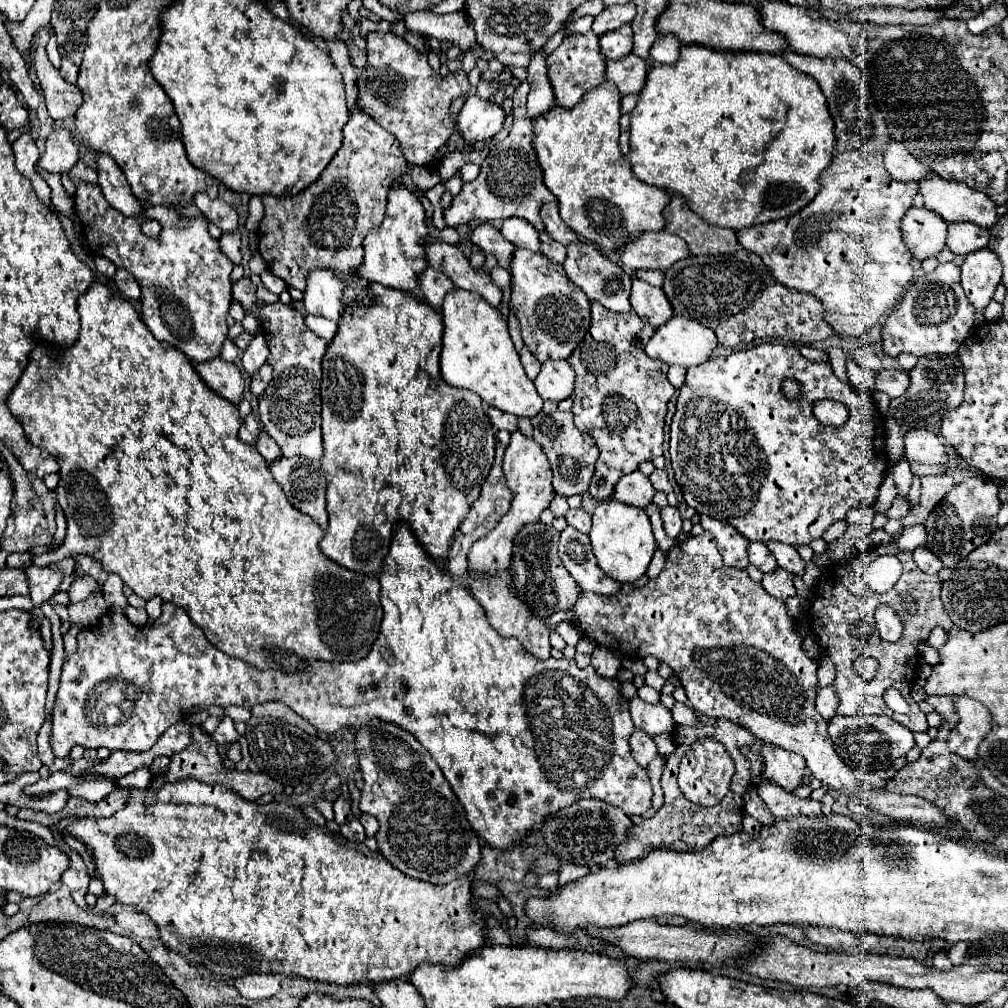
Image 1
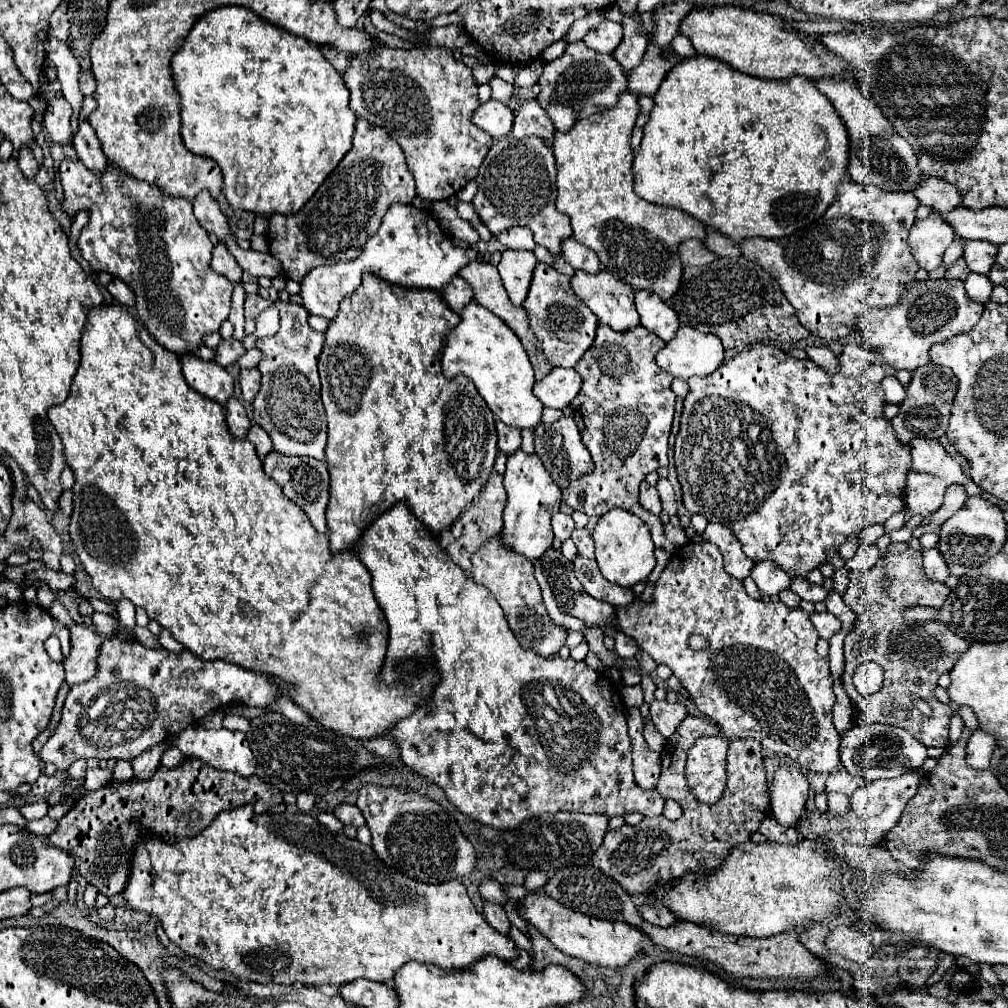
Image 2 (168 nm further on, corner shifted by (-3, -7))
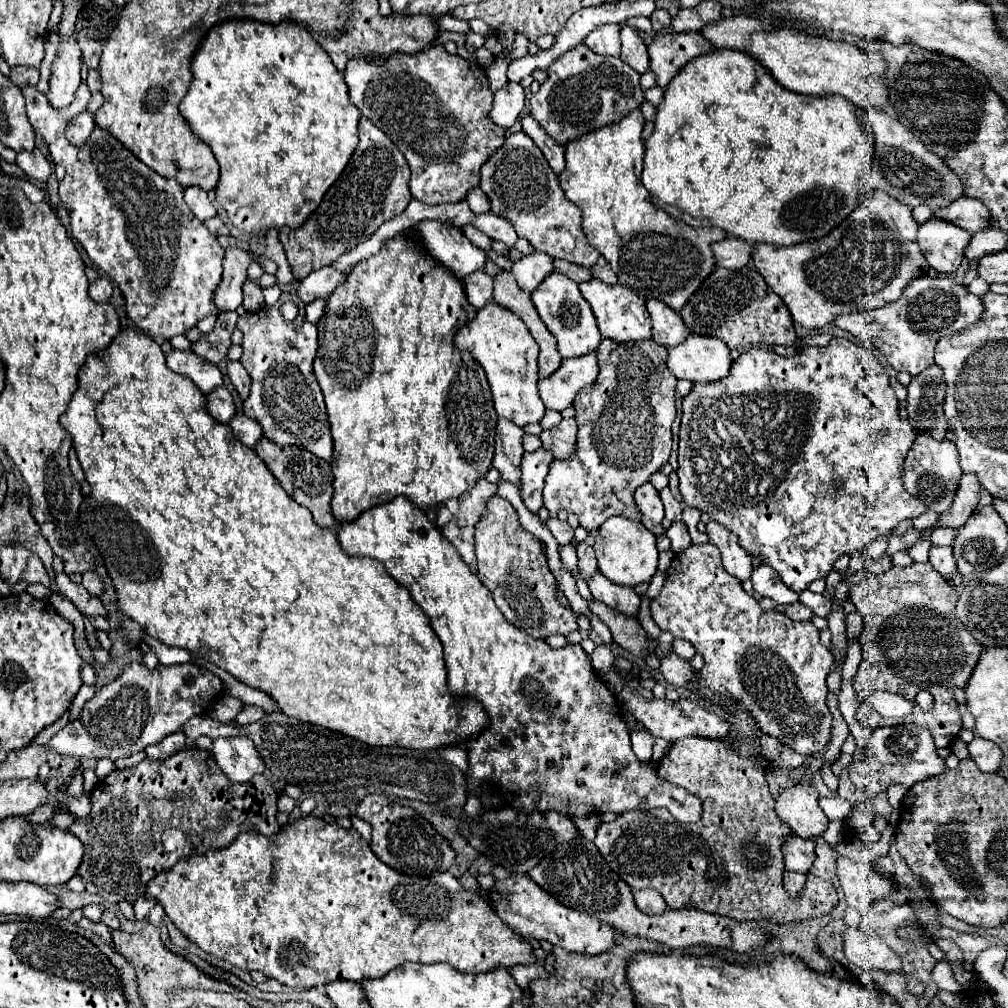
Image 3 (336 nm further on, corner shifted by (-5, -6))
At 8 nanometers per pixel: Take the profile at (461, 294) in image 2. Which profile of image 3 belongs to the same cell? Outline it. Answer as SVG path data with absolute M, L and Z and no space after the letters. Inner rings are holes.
M476 271L462 279L468 303L474 309L482 309L488 301L492 301L492 277L484 271Z

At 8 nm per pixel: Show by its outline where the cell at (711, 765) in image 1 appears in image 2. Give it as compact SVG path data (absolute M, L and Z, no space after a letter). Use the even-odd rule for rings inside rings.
M690 540L688 544L680 546L666 570L660 574L658 582L656 582L656 594L652 598L650 604L644 604L640 602L638 598L634 600L634 604L630 606L624 606L624 608L616 608L616 618L618 618L618 628L636 640L636 644L646 650L654 660L656 664L666 664L672 668L672 672L680 678L682 686L690 692L690 698L694 700L694 704L698 706L698 710L706 716L706 718L712 718L716 720L716 724L720 726L722 730L722 738L704 738L704 740L698 740L694 750L688 752L688 762L686 762L686 776L688 776L688 784L694 792L694 796L704 802L704 804L714 804L718 802L718 798L722 796L724 788L726 788L726 744L728 744L728 738L730 736L736 736L736 738L754 738L758 742L762 742L764 750L768 752L776 752L776 754L782 754L782 756L790 756L794 762L798 762L800 766L812 770L812 772L836 772L840 770L840 758L838 758L838 746L840 746L840 736L832 724L832 706L834 706L834 692L832 692L832 676L830 676L830 662L828 658L820 658L816 654L816 642L818 642L818 632L814 630L812 622L810 622L810 616L802 610L802 608L788 608L784 606L782 602L764 602L764 600L754 600L746 594L744 586L742 586L742 580L736 580L732 576L726 574L724 566L722 566L722 554L716 546L712 546L710 542L704 542L704 540ZM690 634L704 634L710 642L710 648L708 650L692 650L688 646L688 638Z

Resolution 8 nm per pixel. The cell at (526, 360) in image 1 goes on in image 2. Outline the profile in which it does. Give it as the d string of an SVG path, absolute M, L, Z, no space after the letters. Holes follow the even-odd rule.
M474 260L474 262L470 262L466 268L460 270L460 276L462 276L470 286L474 286L474 288L472 288L472 290L474 290L474 300L476 300L478 304L482 304L484 308L492 310L496 316L500 316L500 318L514 330L514 334L518 334L518 338L522 340L524 348L528 350L530 362L532 362L534 372L536 372L536 380L542 380L542 378L552 370L552 366L550 366L550 362L546 362L546 356L542 354L542 342L538 342L538 338L536 338L534 332L530 330L526 310L524 310L524 308L516 308L516 306L510 302L510 298L508 298L508 294L506 294L506 288L502 286L502 280L500 280L500 274L498 274L496 266L492 266L492 264L488 264L488 262L478 262L478 260Z

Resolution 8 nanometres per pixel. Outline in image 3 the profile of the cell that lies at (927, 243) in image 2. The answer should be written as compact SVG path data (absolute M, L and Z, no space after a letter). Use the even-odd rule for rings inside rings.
M930 217L918 229L918 245L928 265L940 273L952 273L962 263L964 247L970 239L966 229L960 229L938 217Z

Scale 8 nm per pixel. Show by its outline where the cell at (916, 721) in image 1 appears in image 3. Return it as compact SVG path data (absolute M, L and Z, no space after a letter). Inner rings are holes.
M912 563L908 567L894 565L886 573L880 573L880 575L868 573L860 583L850 585L850 601L856 605L856 609L864 617L864 631L860 635L862 663L858 667L858 673L852 677L852 687L858 697L858 715L856 715L858 723L868 729L896 725L896 723L914 723L930 731L936 747L948 747L962 729L962 719L956 709L952 689L966 685L968 673L972 673L982 651L980 641L976 641L972 633L968 633L968 629L964 629L960 621L956 621L954 607L958 601L958 593L950 585L950 581L946 581L940 573L936 573L930 563ZM876 691L900 693L902 697L908 697L908 699L914 699L914 693L918 691L928 691L934 697L934 709L930 713L916 709L912 715L904 719L884 719L884 717L878 717L876 709L870 703L870 697Z

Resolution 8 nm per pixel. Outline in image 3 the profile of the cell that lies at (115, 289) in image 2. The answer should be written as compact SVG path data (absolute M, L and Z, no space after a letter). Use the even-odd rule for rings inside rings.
M100 277L98 281L94 281L94 283L90 285L88 291L90 291L90 297L92 297L94 301L106 303L106 301L110 301L114 287L112 287L112 283L110 283L106 277Z

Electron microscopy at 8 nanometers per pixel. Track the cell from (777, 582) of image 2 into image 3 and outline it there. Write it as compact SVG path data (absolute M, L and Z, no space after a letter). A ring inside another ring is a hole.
M760 565L754 569L752 583L754 583L754 591L758 591L762 597L776 601L778 605L788 605L792 601L798 601L798 593L788 585L784 585L780 575L772 571L768 565Z

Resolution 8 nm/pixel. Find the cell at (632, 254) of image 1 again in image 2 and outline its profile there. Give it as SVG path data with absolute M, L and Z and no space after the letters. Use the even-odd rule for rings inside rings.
M694 238L686 240L680 246L680 258L686 266L704 266L718 260L718 256L710 252L702 240L694 240Z

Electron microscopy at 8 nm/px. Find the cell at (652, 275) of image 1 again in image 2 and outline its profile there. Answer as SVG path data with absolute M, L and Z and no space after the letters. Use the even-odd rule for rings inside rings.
M624 92L618 104L606 112L592 114L590 118L580 120L572 126L570 132L556 132L552 152L556 156L558 168L558 198L556 208L570 216L572 238L580 244L594 250L602 262L602 268L622 282L634 286L636 290L650 290L658 294L664 302L672 298L678 290L678 282L682 278L682 260L678 258L678 246L688 238L706 238L706 228L702 222L686 216L682 210L664 208L650 204L634 194L634 176L632 176L632 128L636 124L636 116L640 112L638 94Z

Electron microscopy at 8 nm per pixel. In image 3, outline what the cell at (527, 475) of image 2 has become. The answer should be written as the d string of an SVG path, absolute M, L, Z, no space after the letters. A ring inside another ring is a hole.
M538 449L534 453L524 453L524 457L522 457L520 497L532 513L538 513L542 507L542 487L544 487L544 477L548 475L550 461L552 461L552 455L546 453L546 449Z

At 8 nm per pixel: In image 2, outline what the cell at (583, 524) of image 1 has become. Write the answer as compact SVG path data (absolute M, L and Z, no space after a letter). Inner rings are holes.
M574 530L572 532L572 540L578 546L578 554L586 556L586 558L594 558L594 540L588 534L588 530Z

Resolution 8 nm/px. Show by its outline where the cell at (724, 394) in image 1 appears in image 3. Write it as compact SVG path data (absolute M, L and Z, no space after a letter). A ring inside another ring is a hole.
M834 337L828 347L804 347L794 357L786 359L776 355L772 349L750 349L734 359L728 377L712 383L694 383L692 391L682 401L682 423L680 423L680 451L678 451L678 477L680 493L688 507L708 513L710 519L722 523L738 535L740 545L752 555L762 557L766 565L774 567L782 581L794 591L806 589L814 579L826 577L834 569L834 561L856 549L866 547L880 535L890 533L898 521L914 519L922 515L924 505L912 497L902 483L904 459L916 439L916 429L898 415L898 399L888 383L888 373L882 363L866 347L852 343L846 337Z

